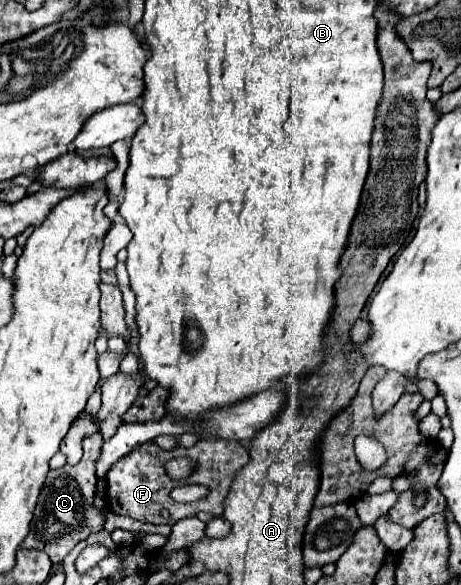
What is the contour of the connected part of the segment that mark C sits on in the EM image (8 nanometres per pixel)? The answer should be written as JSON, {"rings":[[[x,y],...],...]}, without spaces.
{"rings":[[[96,431],[82,439],[84,455],[82,461],[76,467],[64,465],[56,471],[50,471],[46,475],[44,487],[40,491],[34,519],[30,523],[30,533],[26,535],[26,541],[20,543],[24,549],[38,549],[44,551],[52,563],[62,563],[68,551],[86,539],[90,533],[96,533],[104,525],[104,511],[96,511],[92,507],[94,491],[96,491],[96,469],[94,469],[94,457],[98,457],[98,449],[102,445],[102,433]]]}

